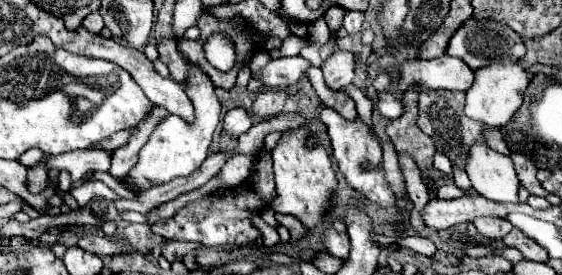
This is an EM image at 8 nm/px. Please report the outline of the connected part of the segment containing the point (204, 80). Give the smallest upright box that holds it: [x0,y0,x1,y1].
[128,65,220,193]

